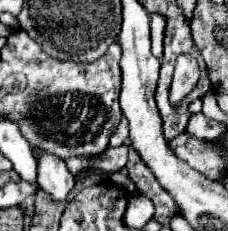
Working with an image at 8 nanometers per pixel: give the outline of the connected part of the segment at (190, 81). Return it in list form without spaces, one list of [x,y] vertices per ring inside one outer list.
[[[182,53],[176,59],[176,71],[174,71],[174,81],[170,89],[170,103],[172,107],[180,105],[186,95],[196,87],[200,76],[200,69],[194,55]]]

